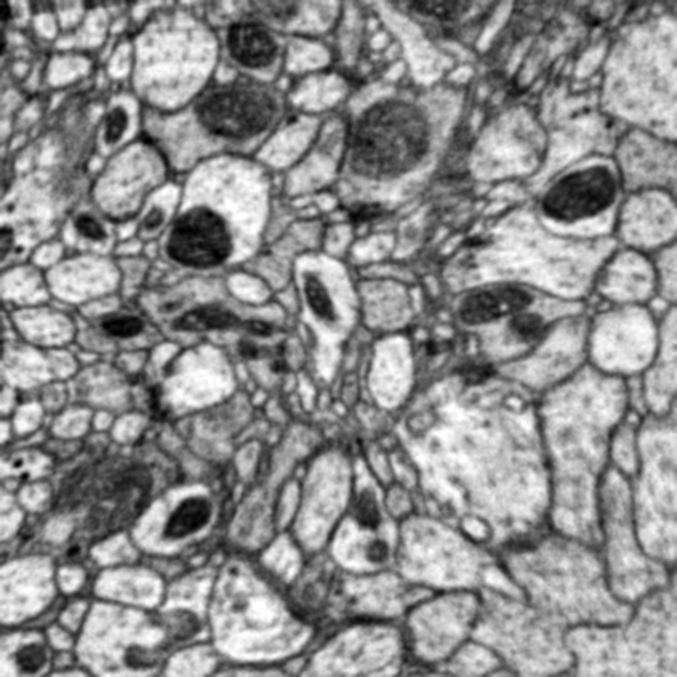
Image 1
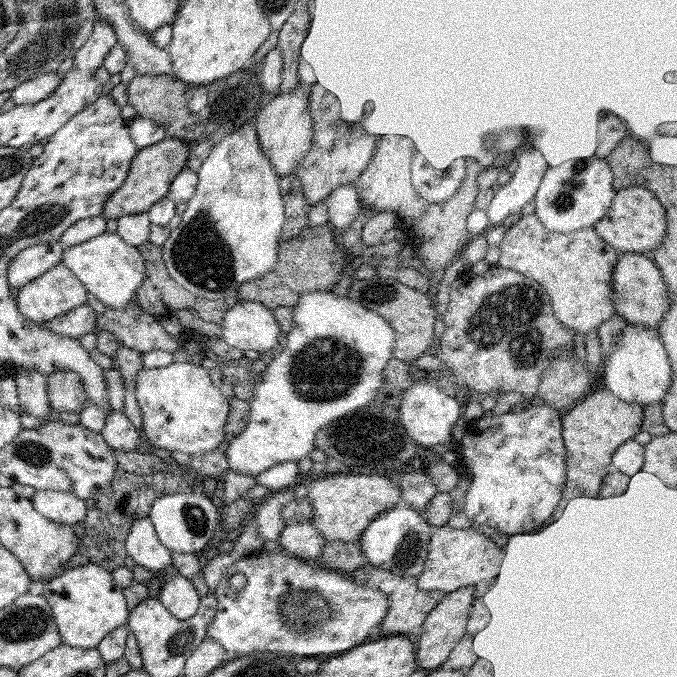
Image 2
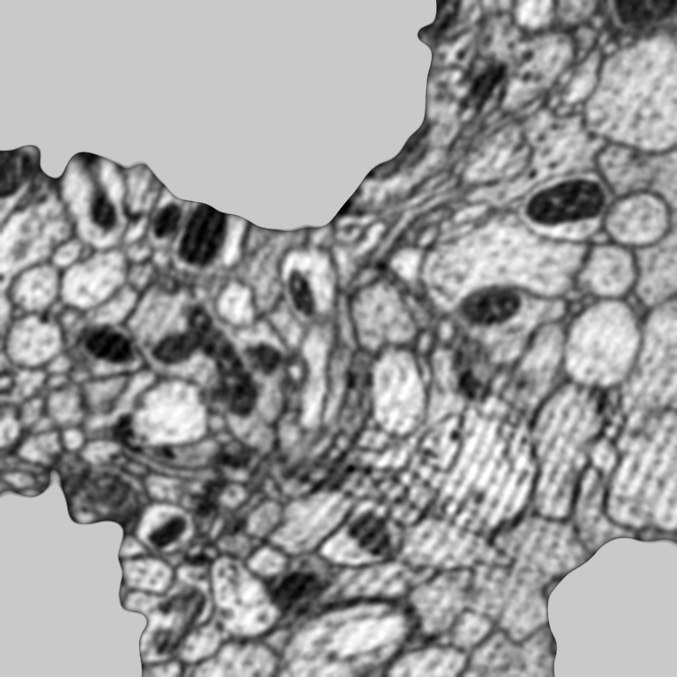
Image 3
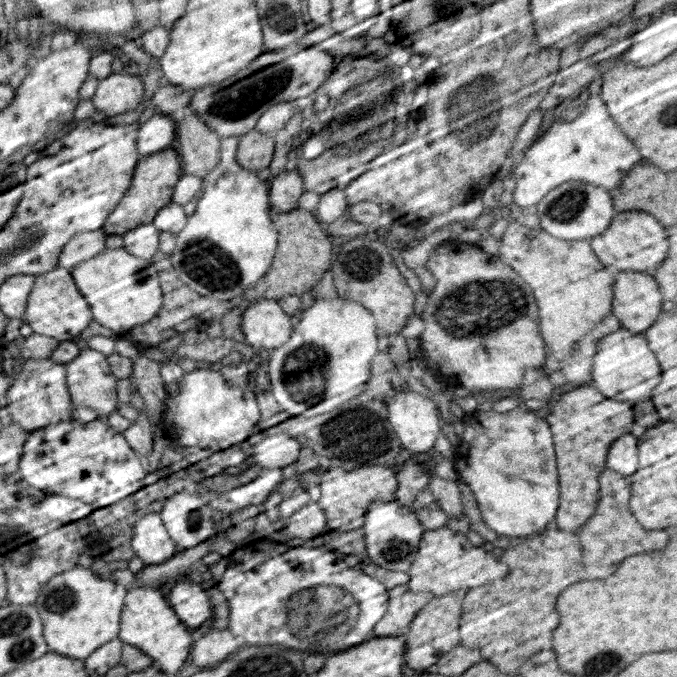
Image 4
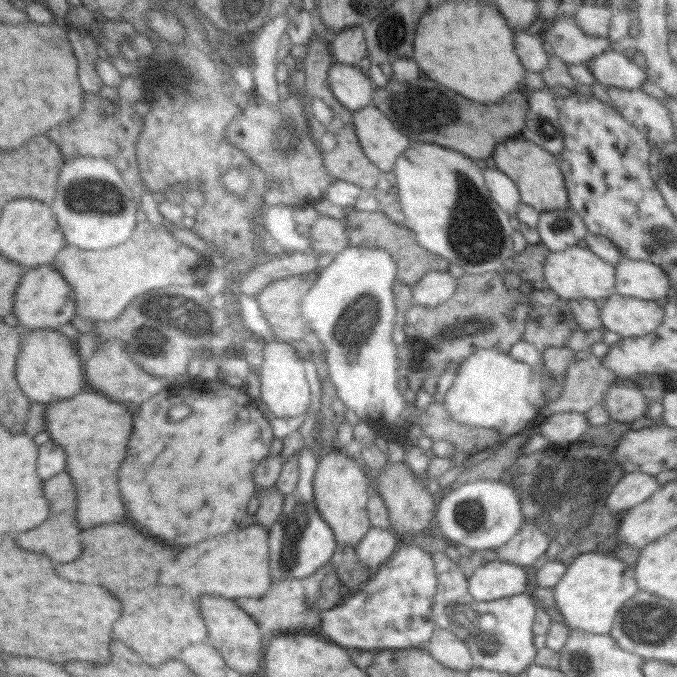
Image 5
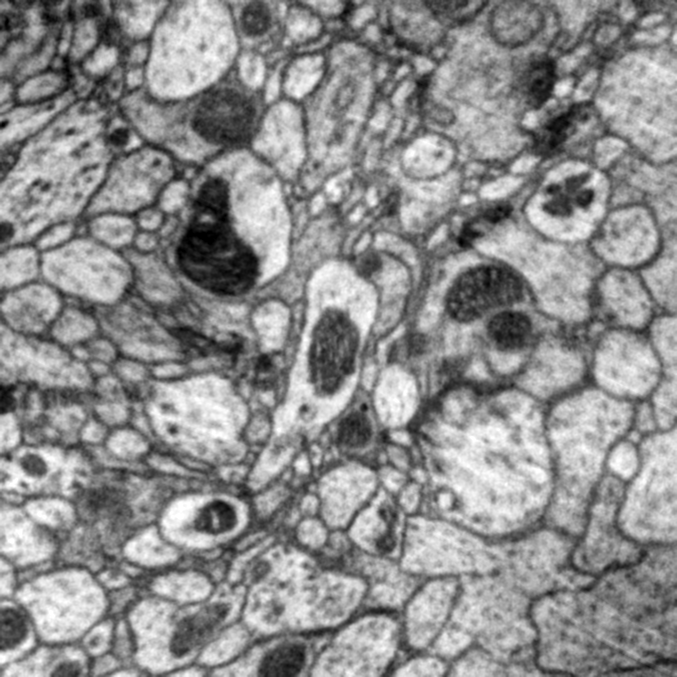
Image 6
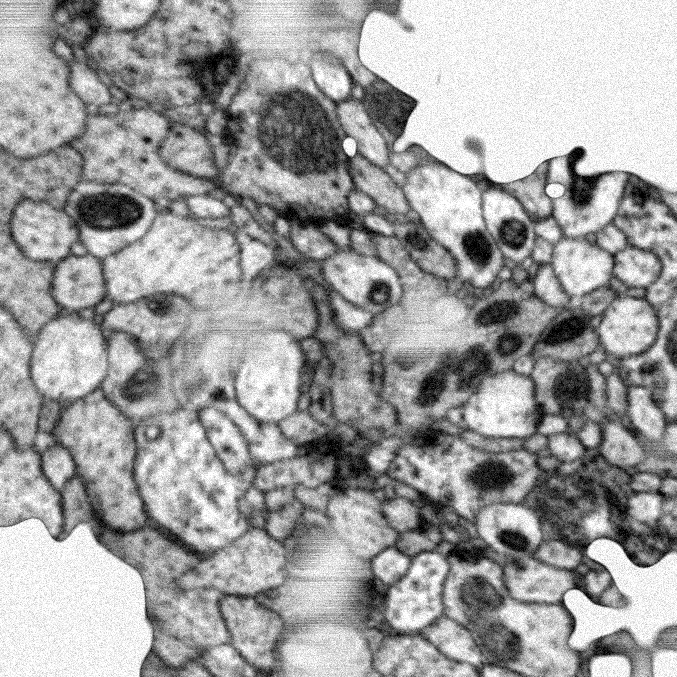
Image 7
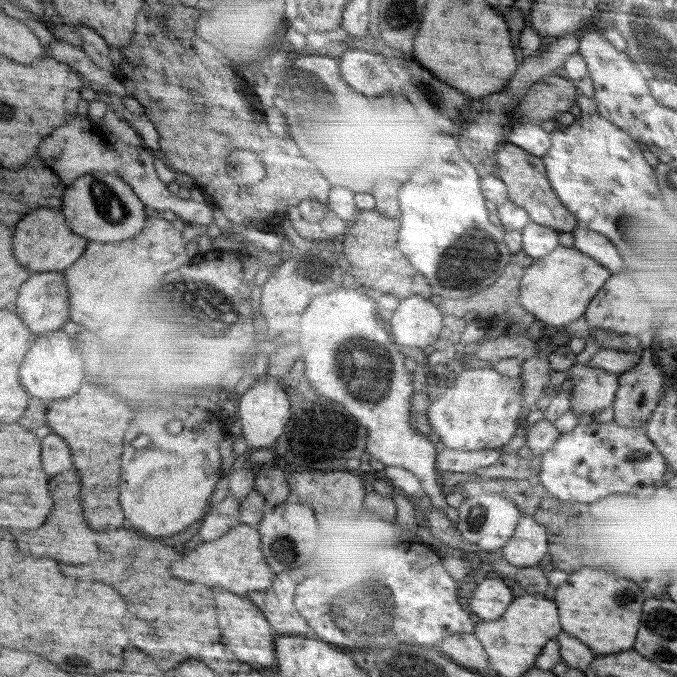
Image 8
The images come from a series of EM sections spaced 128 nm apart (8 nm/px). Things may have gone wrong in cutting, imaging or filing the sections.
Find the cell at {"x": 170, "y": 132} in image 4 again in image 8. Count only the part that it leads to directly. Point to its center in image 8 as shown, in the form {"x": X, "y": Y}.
{"x": 535, "y": 139}

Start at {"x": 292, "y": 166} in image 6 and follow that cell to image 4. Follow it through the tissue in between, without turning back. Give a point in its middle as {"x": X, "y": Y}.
{"x": 255, "y": 152}

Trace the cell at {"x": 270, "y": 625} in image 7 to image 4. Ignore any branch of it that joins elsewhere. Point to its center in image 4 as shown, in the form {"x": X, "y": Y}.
{"x": 435, "y": 630}

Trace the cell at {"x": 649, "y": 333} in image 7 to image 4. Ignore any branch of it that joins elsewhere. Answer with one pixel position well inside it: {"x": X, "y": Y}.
{"x": 56, "y": 308}

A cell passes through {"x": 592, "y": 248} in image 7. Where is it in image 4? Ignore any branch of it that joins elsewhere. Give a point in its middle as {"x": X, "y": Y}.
{"x": 122, "y": 291}

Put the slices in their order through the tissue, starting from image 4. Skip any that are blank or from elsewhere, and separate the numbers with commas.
4, 8, 2, 6, 5, 1, 3, 7

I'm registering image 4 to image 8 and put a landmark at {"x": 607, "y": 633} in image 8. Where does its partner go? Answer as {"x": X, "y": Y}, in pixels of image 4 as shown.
{"x": 69, "y": 633}

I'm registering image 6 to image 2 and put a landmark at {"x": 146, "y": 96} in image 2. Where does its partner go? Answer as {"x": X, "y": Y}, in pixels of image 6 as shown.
{"x": 130, "y": 106}

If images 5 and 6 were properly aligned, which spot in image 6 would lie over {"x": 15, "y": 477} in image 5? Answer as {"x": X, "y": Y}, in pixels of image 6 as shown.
{"x": 654, "y": 480}

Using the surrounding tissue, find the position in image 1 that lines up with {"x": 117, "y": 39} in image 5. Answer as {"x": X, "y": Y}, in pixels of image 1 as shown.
{"x": 569, "y": 37}

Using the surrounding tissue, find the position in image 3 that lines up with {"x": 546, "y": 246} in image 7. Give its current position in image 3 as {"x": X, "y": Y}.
{"x": 132, "y": 247}

